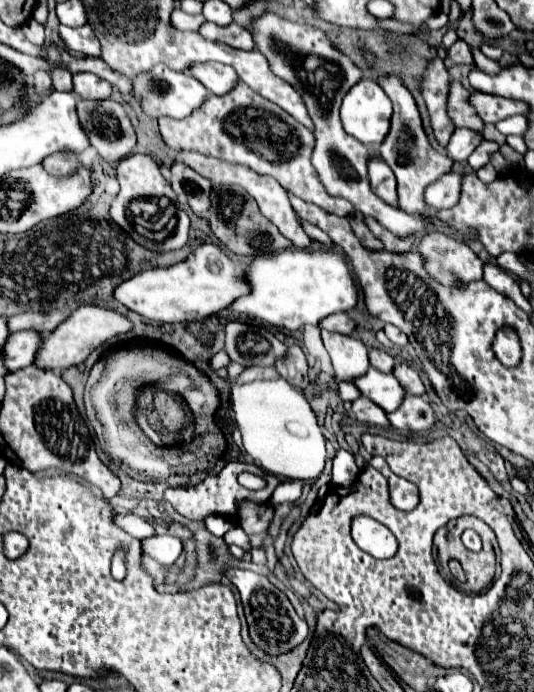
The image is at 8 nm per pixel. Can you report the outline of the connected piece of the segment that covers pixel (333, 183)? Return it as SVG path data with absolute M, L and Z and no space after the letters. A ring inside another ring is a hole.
M273 12L265 14L261 20L255 20L253 40L257 50L267 56L271 70L279 78L287 80L303 96L307 104L307 110L315 124L315 138L317 138L317 146L313 152L313 166L319 174L321 184L327 188L327 194L349 200L357 212L363 212L363 216L373 216L395 236L401 238L407 238L411 234L421 236L423 222L419 218L407 216L403 210L387 206L371 192L371 186L367 184L367 156L371 156L369 148L365 144L359 144L359 140L351 140L351 136L343 132L339 106L343 96L349 92L349 88L361 80L363 76L361 68L355 66L345 52L335 48L331 38L321 28L309 24L299 26L295 22L279 18ZM309 56L315 56L319 60L317 68L311 64L307 66Z

